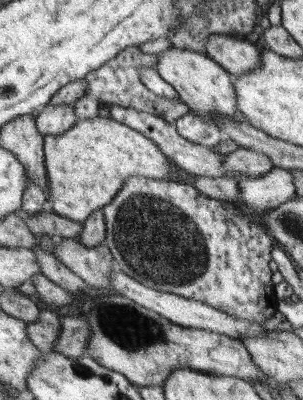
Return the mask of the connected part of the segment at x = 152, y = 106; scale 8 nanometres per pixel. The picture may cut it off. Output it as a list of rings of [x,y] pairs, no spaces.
[[[128,47],[124,51],[120,51],[116,55],[116,59],[108,61],[106,65],[102,65],[100,69],[92,71],[90,75],[86,75],[86,93],[72,103],[74,107],[74,115],[76,119],[94,119],[98,117],[98,109],[102,107],[110,107],[110,105],[120,105],[120,107],[136,107],[140,113],[152,113],[152,115],[158,115],[162,117],[164,121],[174,121],[174,117],[182,111],[180,103],[178,101],[168,101],[168,99],[162,99],[158,95],[154,95],[144,83],[142,83],[142,77],[140,77],[140,67],[148,67],[148,69],[154,69],[156,71],[156,65],[158,65],[158,55],[146,55],[146,53],[140,53],[138,47]]]

